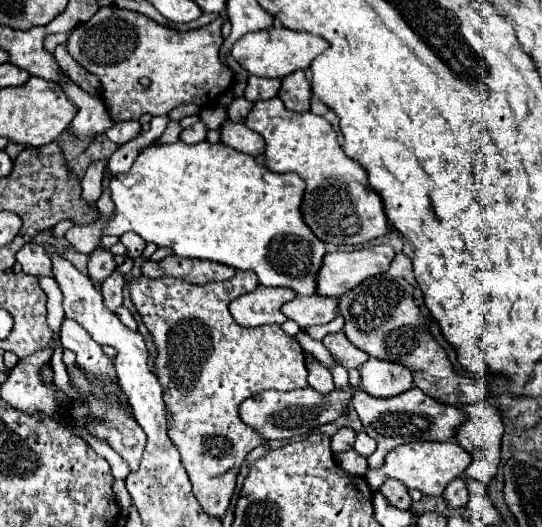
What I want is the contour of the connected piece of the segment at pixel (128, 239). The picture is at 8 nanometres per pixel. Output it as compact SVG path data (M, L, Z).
M123 234L121 242L127 246L127 254L125 256L129 256L129 258L139 258L143 248L145 248L145 244L147 244L137 234Z

